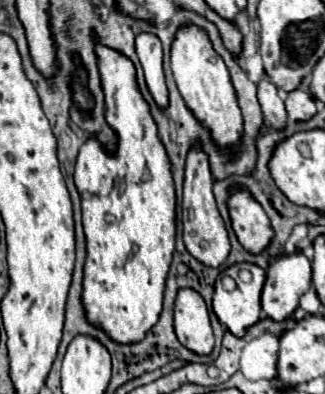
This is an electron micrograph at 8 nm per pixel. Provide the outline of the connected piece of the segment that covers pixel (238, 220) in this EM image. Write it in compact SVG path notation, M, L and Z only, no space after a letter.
M234 186L228 196L228 212L238 242L248 252L262 252L272 238L272 228L262 206L250 196L248 190Z

